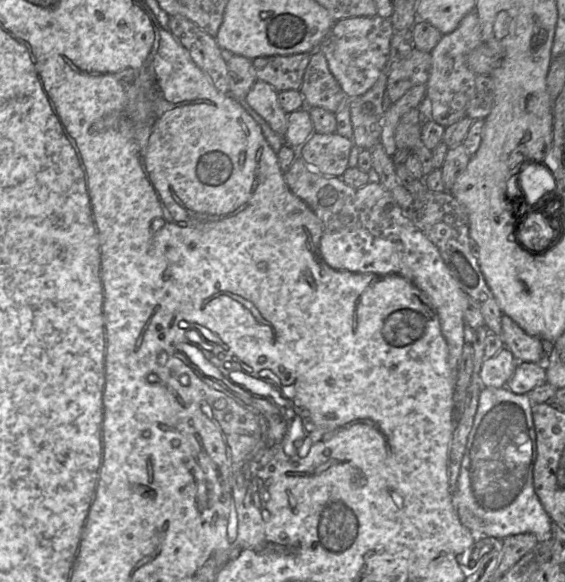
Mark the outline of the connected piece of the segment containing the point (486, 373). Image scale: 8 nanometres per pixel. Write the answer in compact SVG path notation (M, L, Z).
M503 347L494 357L484 360L480 371L482 386L505 387L512 377L518 362L512 352Z

